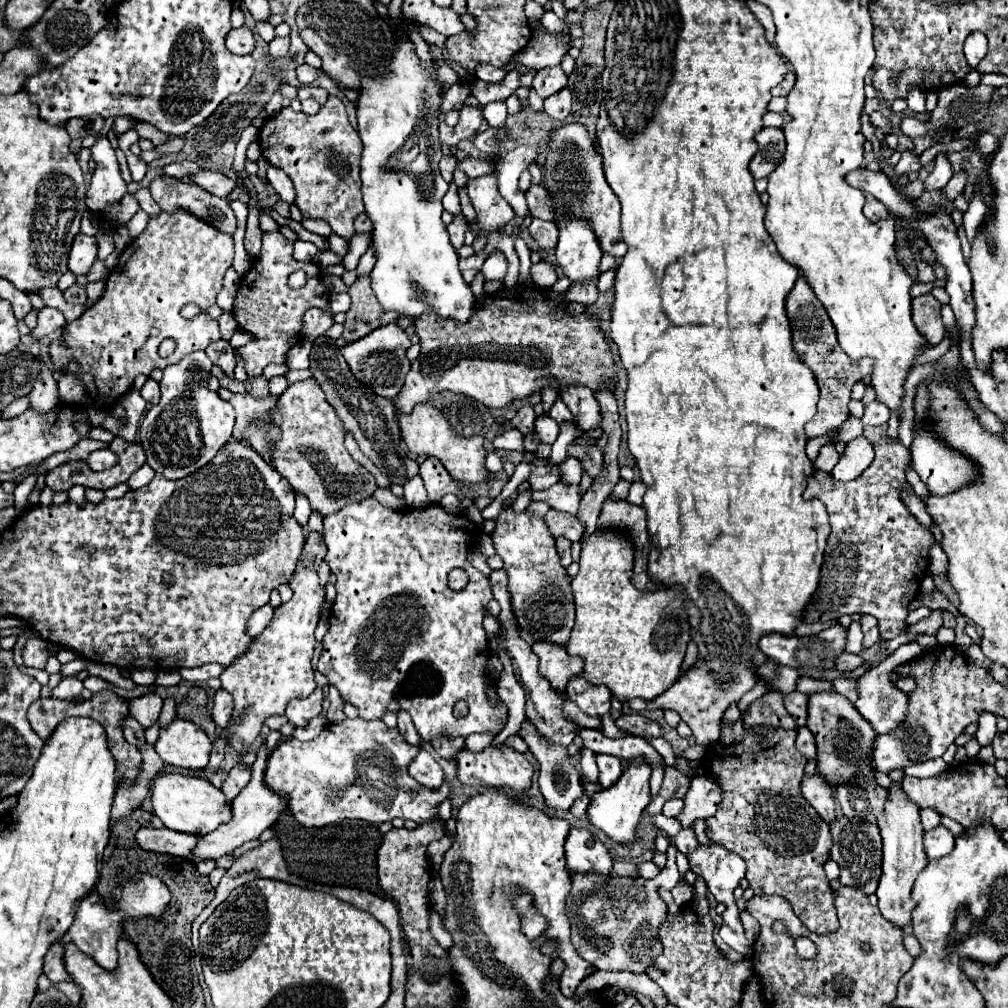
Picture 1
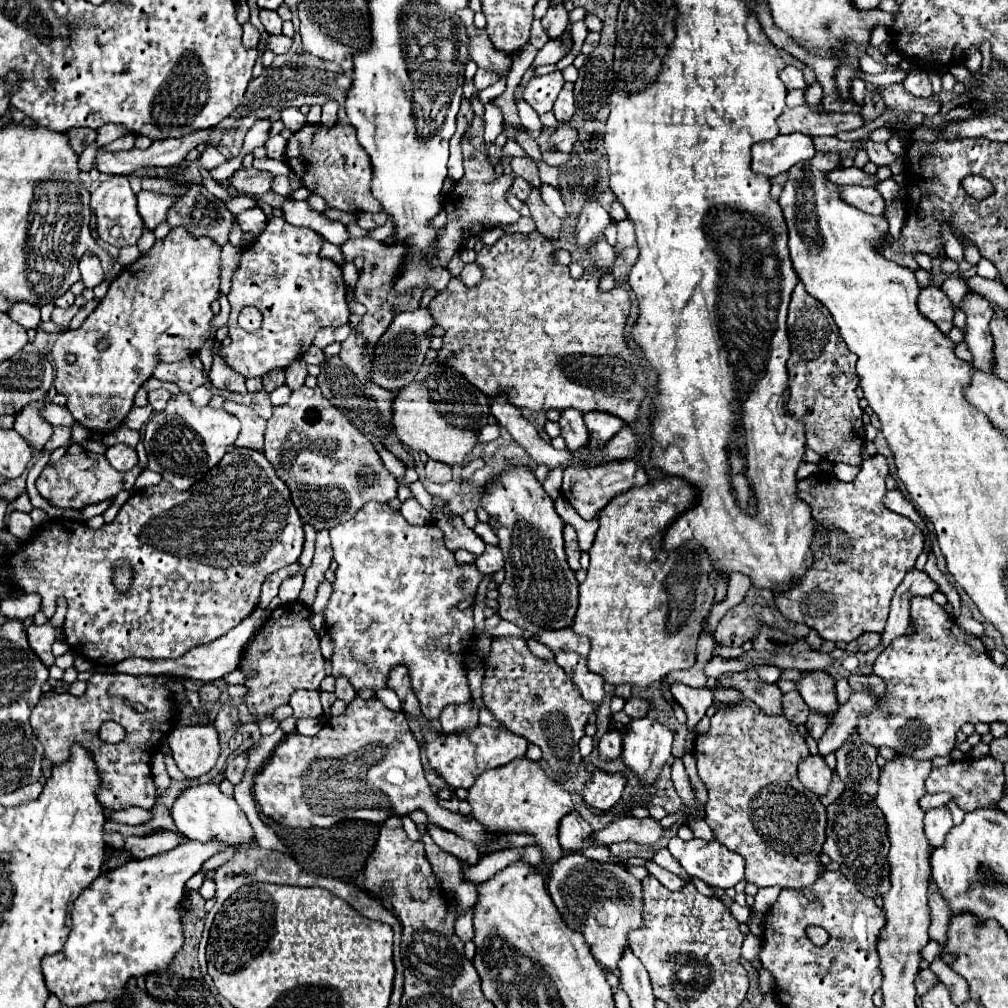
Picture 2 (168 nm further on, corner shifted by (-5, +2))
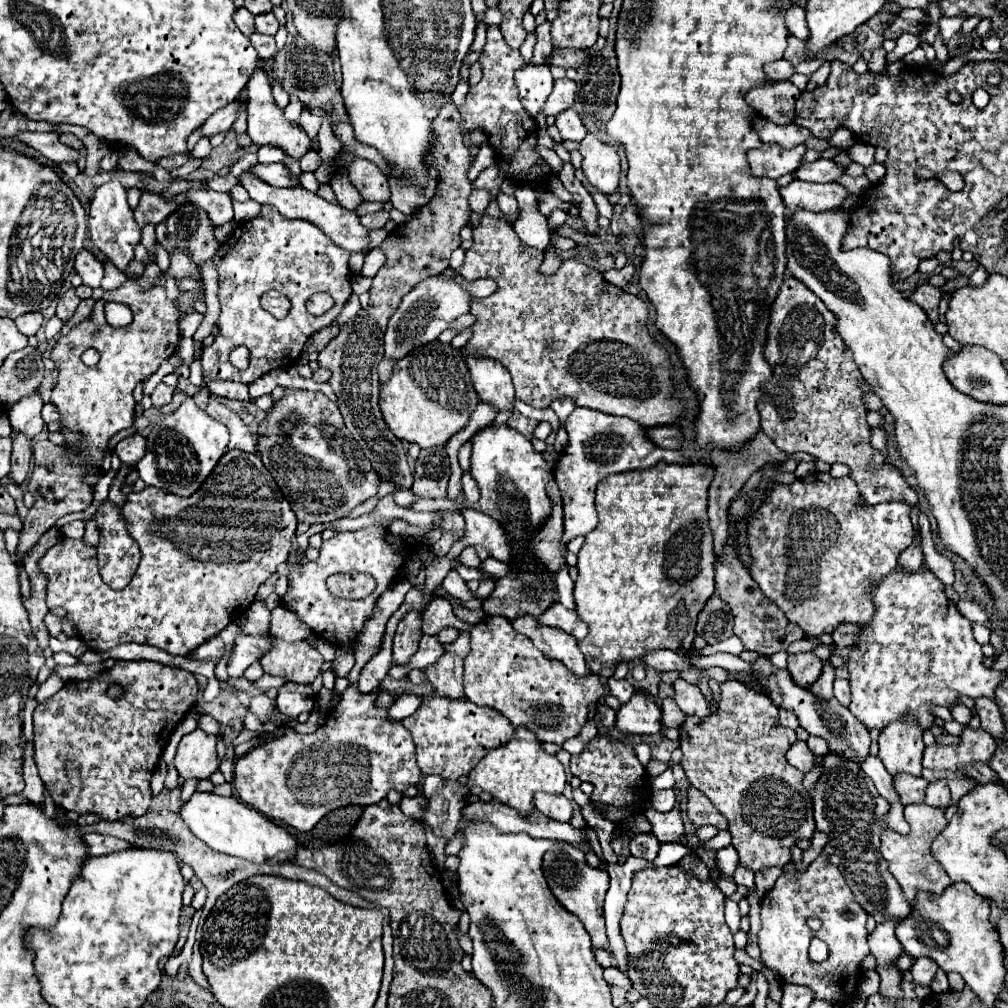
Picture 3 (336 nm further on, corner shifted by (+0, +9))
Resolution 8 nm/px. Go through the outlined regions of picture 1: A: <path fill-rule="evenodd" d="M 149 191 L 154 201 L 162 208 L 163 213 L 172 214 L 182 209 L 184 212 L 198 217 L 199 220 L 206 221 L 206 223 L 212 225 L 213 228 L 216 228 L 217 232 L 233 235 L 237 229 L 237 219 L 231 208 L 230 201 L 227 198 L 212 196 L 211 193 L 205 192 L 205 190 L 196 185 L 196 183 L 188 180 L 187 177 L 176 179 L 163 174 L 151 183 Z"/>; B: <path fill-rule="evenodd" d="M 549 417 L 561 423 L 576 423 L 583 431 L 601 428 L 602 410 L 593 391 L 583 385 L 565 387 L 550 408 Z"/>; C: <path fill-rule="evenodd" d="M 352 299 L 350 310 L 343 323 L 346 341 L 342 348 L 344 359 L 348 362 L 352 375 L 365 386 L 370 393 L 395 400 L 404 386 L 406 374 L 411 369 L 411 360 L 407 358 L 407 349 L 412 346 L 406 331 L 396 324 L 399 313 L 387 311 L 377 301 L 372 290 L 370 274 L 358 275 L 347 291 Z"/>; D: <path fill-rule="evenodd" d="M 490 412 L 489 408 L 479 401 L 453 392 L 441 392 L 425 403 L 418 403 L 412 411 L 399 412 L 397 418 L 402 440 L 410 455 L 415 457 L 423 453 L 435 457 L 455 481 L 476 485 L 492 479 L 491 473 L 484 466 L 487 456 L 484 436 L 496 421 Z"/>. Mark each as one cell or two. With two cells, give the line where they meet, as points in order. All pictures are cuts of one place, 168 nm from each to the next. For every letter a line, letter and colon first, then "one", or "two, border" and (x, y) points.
A: one
B: two, border (559, 395), (567, 408), (575, 421)
C: two, border (395, 322), (392, 321), (378, 326), (361, 338), (346, 344)
D: one

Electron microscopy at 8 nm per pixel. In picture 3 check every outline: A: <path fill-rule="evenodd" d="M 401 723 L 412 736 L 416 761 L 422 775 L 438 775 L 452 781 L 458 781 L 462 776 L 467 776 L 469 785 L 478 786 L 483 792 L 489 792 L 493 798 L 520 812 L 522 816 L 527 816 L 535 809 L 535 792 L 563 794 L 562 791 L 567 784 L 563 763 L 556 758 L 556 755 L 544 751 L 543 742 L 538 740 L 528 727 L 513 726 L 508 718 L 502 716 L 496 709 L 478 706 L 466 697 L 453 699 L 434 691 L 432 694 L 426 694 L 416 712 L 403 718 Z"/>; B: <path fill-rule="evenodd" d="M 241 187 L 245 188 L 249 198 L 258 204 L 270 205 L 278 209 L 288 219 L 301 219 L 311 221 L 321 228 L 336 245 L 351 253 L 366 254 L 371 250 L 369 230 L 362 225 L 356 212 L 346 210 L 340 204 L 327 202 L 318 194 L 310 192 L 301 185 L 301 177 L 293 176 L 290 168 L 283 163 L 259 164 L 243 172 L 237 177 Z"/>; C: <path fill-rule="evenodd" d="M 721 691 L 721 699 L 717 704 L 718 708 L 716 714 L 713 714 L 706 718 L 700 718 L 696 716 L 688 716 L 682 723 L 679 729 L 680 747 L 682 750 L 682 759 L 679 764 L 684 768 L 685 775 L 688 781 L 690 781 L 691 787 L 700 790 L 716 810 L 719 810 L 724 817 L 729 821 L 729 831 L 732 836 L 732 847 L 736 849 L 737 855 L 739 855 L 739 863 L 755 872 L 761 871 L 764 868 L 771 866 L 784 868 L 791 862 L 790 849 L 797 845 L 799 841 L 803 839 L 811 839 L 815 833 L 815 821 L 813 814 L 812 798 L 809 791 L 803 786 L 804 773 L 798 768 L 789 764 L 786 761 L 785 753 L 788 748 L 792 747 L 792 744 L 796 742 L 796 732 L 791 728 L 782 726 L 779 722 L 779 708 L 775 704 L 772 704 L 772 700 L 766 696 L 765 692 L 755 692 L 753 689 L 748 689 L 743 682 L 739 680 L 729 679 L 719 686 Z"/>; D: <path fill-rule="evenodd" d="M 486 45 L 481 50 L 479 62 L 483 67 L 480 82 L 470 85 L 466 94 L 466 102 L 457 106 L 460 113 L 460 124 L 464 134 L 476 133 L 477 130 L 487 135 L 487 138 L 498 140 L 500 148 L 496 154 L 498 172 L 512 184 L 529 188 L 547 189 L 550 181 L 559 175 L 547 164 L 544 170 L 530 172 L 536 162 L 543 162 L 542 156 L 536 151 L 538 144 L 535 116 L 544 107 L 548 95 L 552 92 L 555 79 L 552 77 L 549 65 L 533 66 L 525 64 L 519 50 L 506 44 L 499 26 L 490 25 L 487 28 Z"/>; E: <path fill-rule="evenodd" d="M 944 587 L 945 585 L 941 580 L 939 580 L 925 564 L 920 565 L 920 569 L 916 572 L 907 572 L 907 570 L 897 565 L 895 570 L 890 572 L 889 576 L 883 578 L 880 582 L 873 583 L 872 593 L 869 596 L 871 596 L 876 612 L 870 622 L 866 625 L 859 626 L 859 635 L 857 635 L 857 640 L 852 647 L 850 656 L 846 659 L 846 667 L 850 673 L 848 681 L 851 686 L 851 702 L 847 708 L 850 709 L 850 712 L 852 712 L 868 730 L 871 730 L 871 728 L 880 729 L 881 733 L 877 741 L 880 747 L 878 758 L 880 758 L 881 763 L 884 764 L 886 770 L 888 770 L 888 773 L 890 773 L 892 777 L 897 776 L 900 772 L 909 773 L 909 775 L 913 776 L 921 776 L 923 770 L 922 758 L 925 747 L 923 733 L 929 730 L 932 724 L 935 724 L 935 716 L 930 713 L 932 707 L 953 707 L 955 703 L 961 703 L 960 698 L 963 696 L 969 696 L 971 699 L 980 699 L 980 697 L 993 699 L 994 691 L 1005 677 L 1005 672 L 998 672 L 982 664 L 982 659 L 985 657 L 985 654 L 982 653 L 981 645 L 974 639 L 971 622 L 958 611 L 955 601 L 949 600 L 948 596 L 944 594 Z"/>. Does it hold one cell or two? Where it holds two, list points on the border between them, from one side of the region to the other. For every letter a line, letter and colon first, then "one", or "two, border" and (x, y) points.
A: two, border (515, 727), (513, 736), (505, 743), (489, 750), (470, 770), (467, 776)
B: two, border (248, 171), (261, 180), (277, 187), (301, 185)
C: one
D: two, border (525, 65), (514, 74), (513, 79), (517, 88), (519, 102), (534, 117)
E: two, border (925, 730), (911, 715), (905, 714), (899, 719), (891, 721), (881, 731)

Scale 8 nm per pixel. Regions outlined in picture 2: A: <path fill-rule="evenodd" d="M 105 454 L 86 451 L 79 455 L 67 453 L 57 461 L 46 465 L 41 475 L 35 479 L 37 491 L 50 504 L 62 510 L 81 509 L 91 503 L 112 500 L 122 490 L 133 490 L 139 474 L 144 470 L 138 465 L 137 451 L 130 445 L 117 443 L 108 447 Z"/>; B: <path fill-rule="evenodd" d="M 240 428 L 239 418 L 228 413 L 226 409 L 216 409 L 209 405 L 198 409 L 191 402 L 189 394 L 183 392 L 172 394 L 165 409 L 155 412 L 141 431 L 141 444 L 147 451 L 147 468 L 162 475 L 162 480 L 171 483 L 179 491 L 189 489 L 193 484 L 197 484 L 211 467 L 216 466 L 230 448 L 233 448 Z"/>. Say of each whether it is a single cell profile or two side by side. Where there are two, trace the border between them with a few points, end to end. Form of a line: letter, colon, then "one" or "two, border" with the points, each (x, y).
A: two, border (105, 454), (105, 459), (117, 470), (126, 471), (137, 464)
B: one

